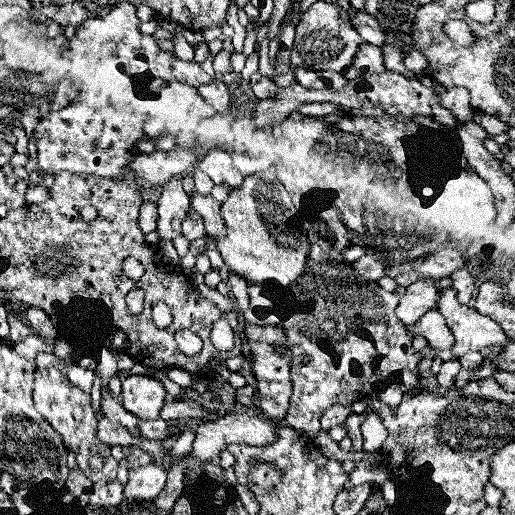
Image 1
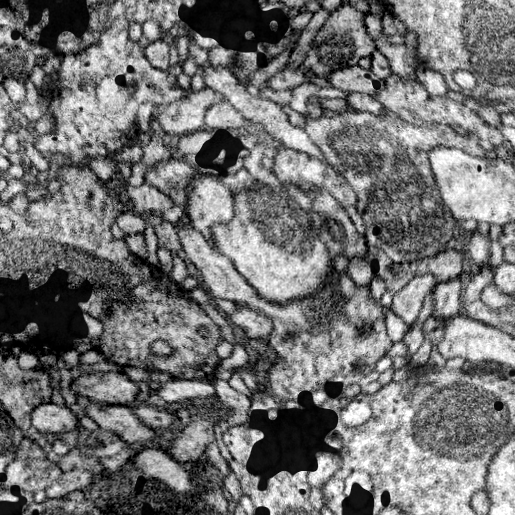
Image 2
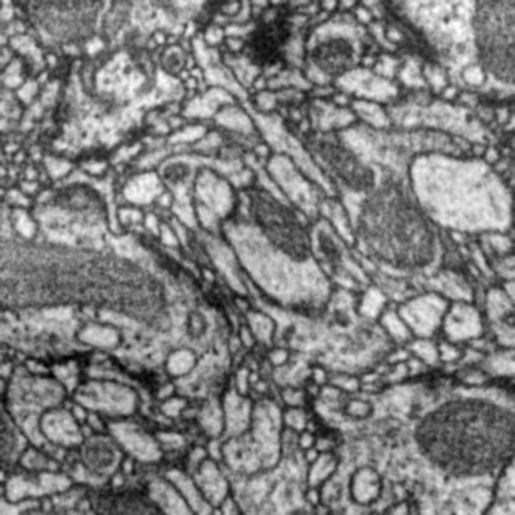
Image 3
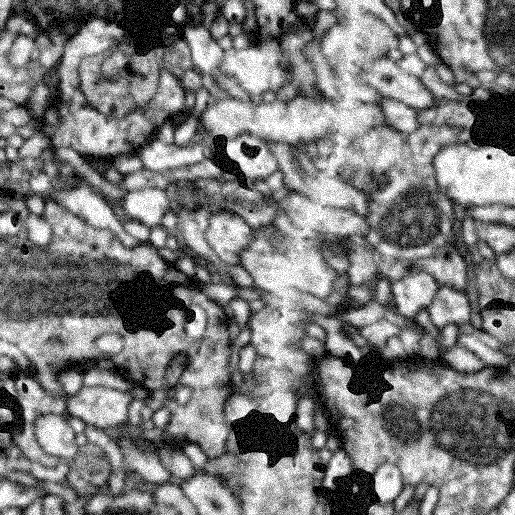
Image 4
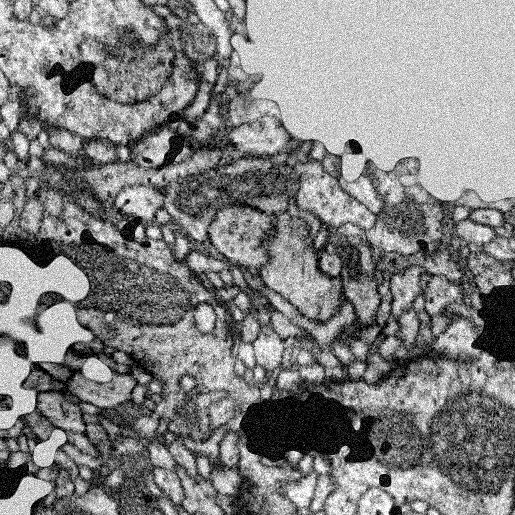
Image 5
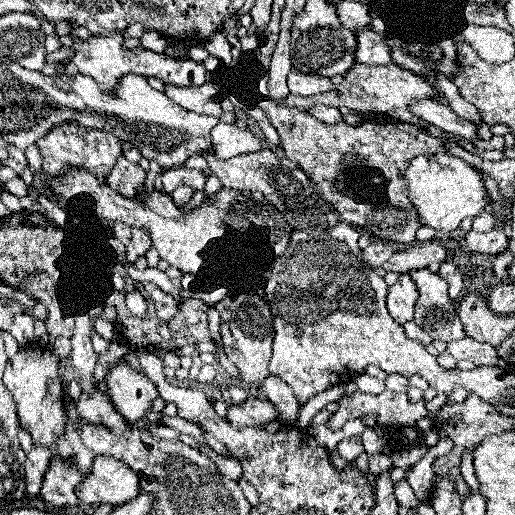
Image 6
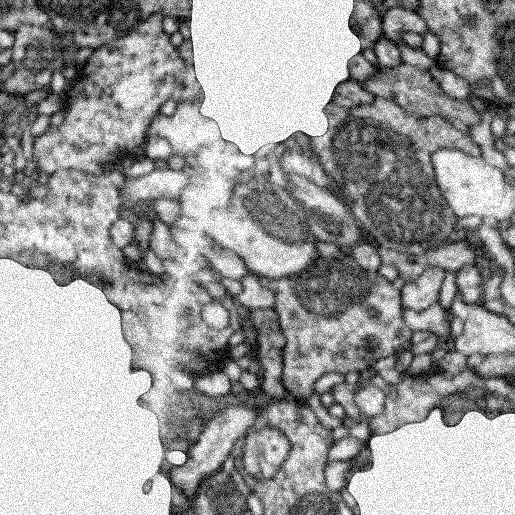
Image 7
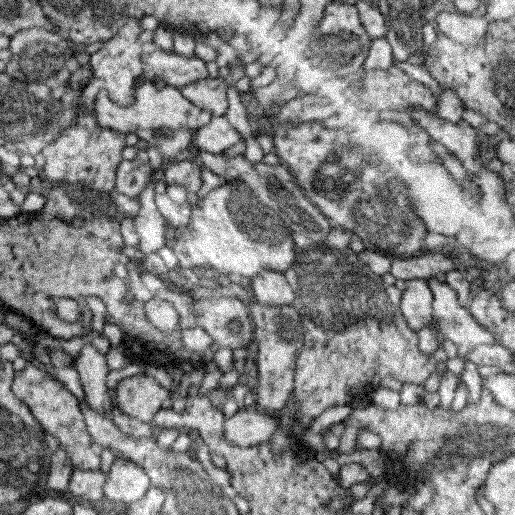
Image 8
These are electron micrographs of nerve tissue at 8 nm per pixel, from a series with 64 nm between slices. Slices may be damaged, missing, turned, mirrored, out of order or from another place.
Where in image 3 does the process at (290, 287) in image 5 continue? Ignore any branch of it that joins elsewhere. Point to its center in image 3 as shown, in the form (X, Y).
(273, 248)

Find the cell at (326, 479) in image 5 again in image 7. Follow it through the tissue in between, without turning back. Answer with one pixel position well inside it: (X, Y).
(343, 450)

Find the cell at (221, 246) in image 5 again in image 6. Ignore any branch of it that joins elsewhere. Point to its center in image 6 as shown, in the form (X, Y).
(174, 178)

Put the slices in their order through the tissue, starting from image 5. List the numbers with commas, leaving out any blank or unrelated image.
5, 4, 3, 2, 7, 1, 8, 6

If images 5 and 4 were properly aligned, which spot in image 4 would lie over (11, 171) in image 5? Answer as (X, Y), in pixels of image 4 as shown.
(19, 184)

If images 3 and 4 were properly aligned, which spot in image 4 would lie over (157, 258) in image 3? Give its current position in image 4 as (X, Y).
(164, 269)

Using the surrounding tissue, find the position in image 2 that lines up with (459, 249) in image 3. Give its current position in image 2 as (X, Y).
(470, 233)

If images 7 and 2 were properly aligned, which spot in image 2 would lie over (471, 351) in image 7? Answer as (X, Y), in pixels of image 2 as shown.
(451, 355)

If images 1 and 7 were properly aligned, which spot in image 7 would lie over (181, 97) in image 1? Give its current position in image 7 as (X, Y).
(192, 116)

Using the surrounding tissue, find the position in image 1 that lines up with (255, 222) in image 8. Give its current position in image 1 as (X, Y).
(271, 219)

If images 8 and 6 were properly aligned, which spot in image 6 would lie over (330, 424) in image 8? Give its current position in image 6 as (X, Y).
(320, 403)

